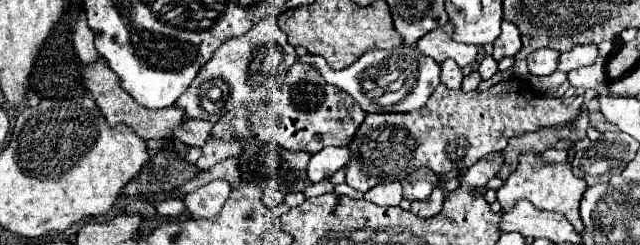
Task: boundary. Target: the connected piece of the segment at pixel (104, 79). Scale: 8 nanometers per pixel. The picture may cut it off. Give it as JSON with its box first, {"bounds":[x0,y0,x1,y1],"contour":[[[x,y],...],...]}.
{"bounds":[84,59,184,139],"contour":[[[100,59],[98,63],[84,67],[84,85],[92,91],[96,105],[102,109],[108,125],[128,125],[132,127],[142,139],[168,139],[172,137],[172,131],[184,123],[184,113],[180,107],[166,107],[166,109],[146,109],[142,105],[138,105],[124,89],[122,85],[118,85],[118,77],[114,77],[114,71],[104,63],[104,59]]]}

